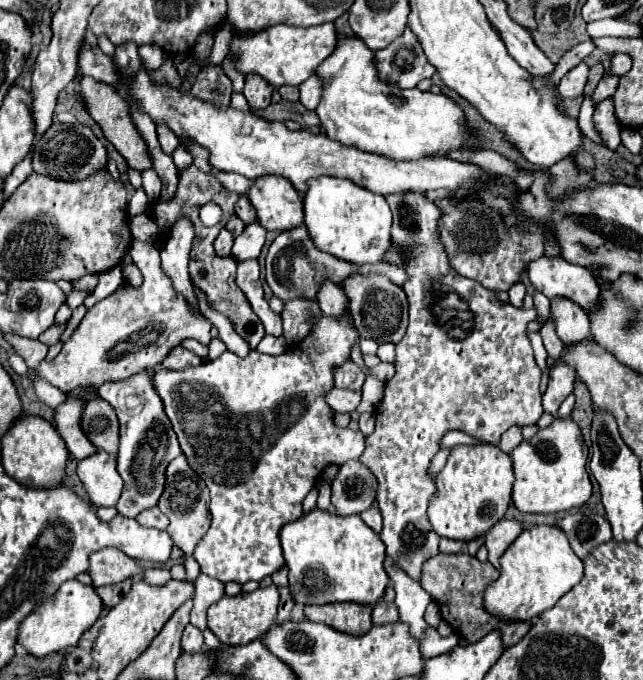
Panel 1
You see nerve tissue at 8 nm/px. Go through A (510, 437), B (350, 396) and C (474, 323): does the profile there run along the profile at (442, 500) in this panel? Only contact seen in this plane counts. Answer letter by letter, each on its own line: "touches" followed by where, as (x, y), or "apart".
A: touches (503, 450)
B: apart
C: touches (427, 514)

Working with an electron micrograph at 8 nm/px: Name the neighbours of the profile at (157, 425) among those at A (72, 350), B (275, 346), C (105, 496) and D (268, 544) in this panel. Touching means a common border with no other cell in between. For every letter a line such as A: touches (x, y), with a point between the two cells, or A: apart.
A: touches (126, 377)
B: apart
C: touches (121, 479)
D: touches (165, 411)

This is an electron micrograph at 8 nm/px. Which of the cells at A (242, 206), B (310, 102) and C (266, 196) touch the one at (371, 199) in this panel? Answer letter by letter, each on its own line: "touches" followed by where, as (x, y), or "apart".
A: apart
B: apart
C: touches (303, 208)

